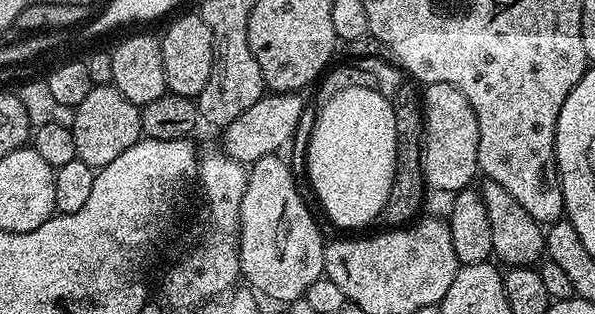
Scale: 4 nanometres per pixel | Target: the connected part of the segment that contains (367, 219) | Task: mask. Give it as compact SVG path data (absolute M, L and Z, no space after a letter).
M352 85L347 87L347 91L339 91L330 101L324 102L320 106L321 114L317 117L317 122L313 125L313 134L309 137L309 150L305 153L305 169L309 172L309 185L313 188L313 193L317 196L319 204L325 208L325 213L341 229L361 229L364 225L369 225L372 221L376 222L380 218L383 207L389 198L393 176L397 170L397 132L395 131L395 111L379 91L373 91L367 87Z

